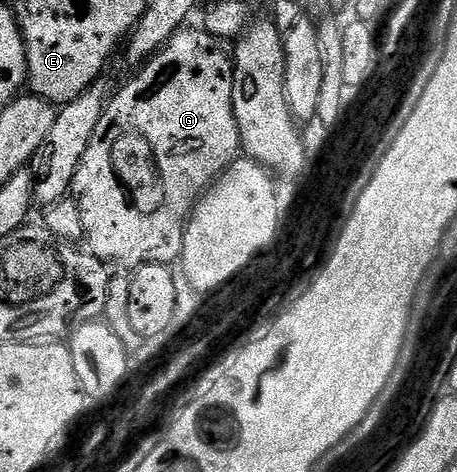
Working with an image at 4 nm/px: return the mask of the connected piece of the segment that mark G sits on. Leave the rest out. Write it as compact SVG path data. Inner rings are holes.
M184 27L177 30L174 35L167 40L153 56L148 57L143 69L119 94L112 96L108 100L101 119L97 123L97 131L89 139L89 147L85 147L85 155L77 167L75 184L73 186L73 196L81 207L81 223L83 224L83 235L86 248L94 257L99 258L104 263L116 261L119 265L131 265L138 267L144 263L157 263L165 265L175 263L183 256L183 240L187 230L187 219L191 215L191 210L195 208L195 202L207 192L210 184L215 178L227 170L232 163L240 156L241 138L237 119L233 111L233 75L235 67L232 58L222 49L220 42L212 37L206 29L202 27Z

